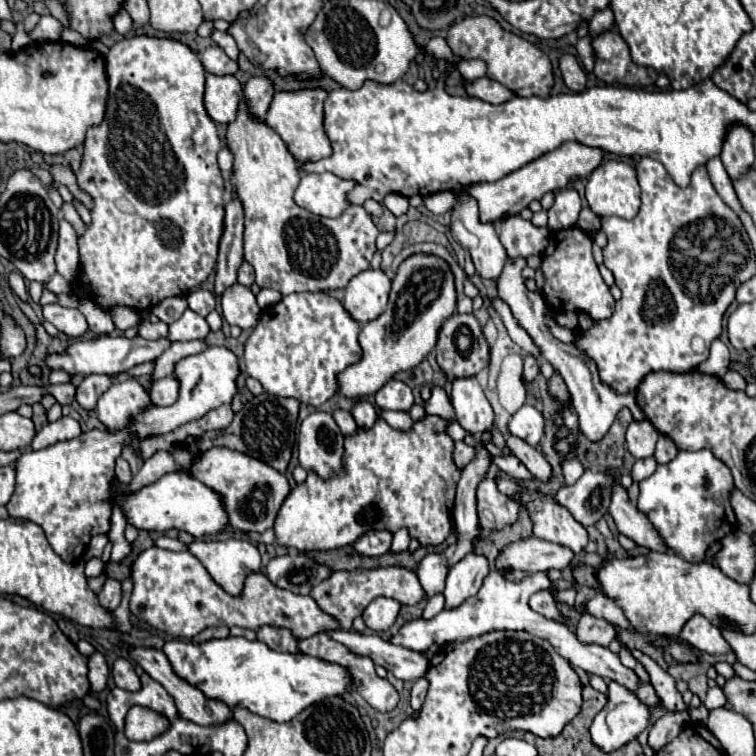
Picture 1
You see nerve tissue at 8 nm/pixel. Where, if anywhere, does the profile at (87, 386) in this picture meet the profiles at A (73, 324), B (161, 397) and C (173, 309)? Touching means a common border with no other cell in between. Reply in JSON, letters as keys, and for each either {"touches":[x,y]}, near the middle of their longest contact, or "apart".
{"A":"apart","B":"apart","C":"apart"}

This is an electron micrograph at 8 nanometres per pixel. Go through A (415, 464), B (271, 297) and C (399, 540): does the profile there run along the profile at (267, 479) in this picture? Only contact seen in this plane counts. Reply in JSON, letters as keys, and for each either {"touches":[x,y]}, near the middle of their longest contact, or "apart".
{"A":{"touches":[280,507]},"B":"apart","C":"apart"}

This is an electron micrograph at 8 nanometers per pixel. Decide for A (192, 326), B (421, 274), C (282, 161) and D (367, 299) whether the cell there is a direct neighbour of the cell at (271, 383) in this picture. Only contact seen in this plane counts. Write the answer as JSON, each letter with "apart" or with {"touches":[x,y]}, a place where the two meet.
{"A":"apart","B":{"touches":[355,362]},"C":{"touches":[305,291]},"D":{"touches":[350,314]}}

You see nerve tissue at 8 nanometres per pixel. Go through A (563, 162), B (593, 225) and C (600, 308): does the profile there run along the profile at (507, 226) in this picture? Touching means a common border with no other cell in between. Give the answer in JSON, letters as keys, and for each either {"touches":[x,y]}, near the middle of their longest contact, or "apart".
{"A":{"touches":[507,216]},"B":"apart","C":{"touches":[547,244]}}

